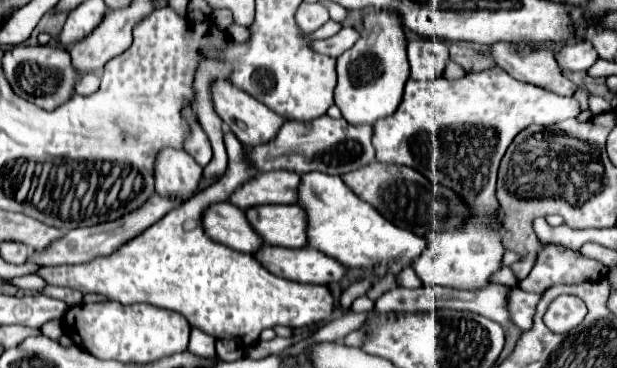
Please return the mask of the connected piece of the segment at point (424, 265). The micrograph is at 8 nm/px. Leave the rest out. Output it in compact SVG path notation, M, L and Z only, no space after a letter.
M498 65L484 69L480 73L468 73L462 79L450 81L444 77L438 77L434 81L414 81L408 79L404 89L404 99L396 113L390 117L384 117L374 123L374 135L372 145L376 151L376 159L382 163L396 163L406 165L422 175L426 175L432 183L444 185L452 191L456 191L466 205L470 207L470 215L464 219L464 223L458 229L442 231L434 229L430 231L426 239L426 249L418 259L414 259L414 271L424 281L424 285L444 285L444 287L456 287L456 289L480 289L488 285L488 277L500 269L500 261L504 255L502 249L502 235L500 235L500 205L496 199L496 173L500 159L504 157L510 141L526 127L540 125L550 127L564 119L578 117L580 107L578 101L572 97L560 97L544 87L522 83L510 77L504 69Z

